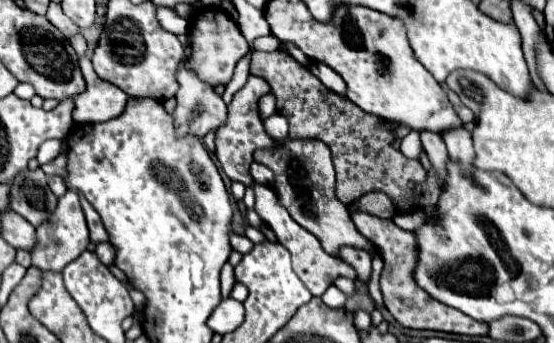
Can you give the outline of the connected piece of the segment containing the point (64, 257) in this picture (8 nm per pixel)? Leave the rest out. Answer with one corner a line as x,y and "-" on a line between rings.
67,191
59,203
55,213
45,221
45,225
37,227
37,243
31,249
31,265
41,269
41,271
63,271
65,265
69,265
71,261
75,261
75,257
79,257
79,253
83,253
89,245
89,229
85,223
85,215
81,211
79,205
79,195
77,191

